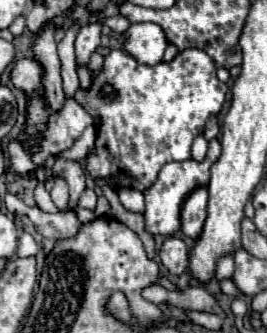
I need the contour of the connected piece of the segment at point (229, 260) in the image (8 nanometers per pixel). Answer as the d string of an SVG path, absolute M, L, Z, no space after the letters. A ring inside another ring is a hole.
M224 257L218 261L218 271L216 271L216 279L218 283L224 279L232 279L234 277L234 257Z

